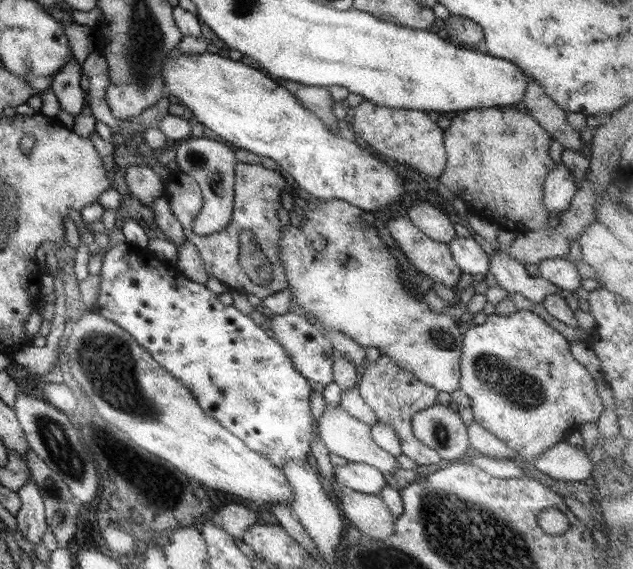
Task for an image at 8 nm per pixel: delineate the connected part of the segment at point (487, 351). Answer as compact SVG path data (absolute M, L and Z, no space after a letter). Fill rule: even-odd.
M529 310L502 316L487 316L482 325L463 334L460 359L460 390L470 397L474 422L484 427L516 451L516 463L534 463L544 450L564 442L572 428L580 430L586 423L608 421L607 397L592 375L570 353L570 344L539 315Z

